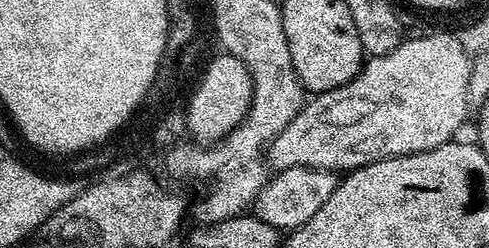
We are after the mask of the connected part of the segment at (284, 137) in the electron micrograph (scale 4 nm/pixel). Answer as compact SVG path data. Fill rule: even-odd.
M434 32L431 36L418 36L415 40L410 40L410 38L403 39L402 44L396 46L396 50L392 50L392 54L369 57L363 63L361 70L358 71L358 76L352 78L352 82L348 82L336 90L319 92L313 98L307 99L296 114L296 118L292 118L292 122L288 122L288 126L284 126L284 130L280 130L280 134L276 134L274 141L267 146L264 159L267 165L274 170L283 168L319 168L325 172L345 174L353 172L355 168L368 166L372 162L387 160L389 156L411 156L417 152L427 152L433 148L438 148L442 144L451 143L457 137L454 135L461 130L462 123L466 120L466 112L469 113L471 111L471 106L468 102L470 62L471 57L469 55L466 56L461 42L450 32Z

